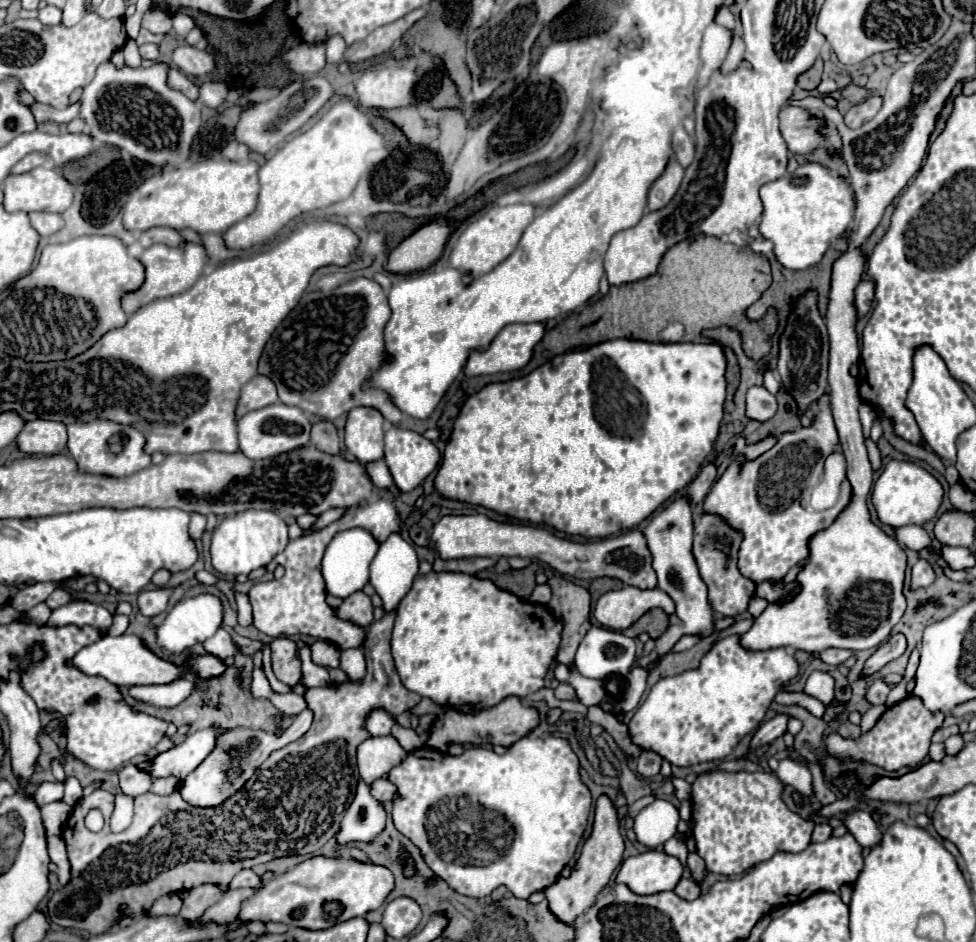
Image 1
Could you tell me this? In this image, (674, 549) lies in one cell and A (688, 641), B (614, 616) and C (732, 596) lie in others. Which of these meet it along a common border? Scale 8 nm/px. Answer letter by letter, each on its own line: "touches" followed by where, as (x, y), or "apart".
A: touches (681, 636)
B: touches (669, 597)
C: touches (706, 593)

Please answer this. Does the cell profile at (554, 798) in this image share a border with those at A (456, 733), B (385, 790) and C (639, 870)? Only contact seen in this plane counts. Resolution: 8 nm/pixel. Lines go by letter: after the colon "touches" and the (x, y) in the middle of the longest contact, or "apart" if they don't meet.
A: touches (436, 749)
B: touches (394, 786)
C: apart

